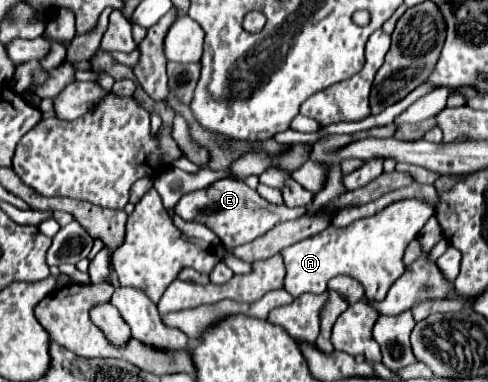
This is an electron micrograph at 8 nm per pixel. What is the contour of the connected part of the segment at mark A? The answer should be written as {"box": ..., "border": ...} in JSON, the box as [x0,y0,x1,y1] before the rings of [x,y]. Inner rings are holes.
{"box":[280,200,434,300],"border":[[[422,200],[394,202],[374,216],[360,218],[344,228],[330,226],[320,234],[314,234],[284,248],[280,256],[286,264],[286,290],[294,298],[304,292],[322,294],[326,290],[328,280],[346,274],[356,278],[364,286],[368,300],[382,300],[382,296],[386,296],[394,280],[398,280],[406,270],[402,262],[404,250],[418,236],[426,220],[434,214],[434,210],[428,208],[428,204],[420,202]]]}

